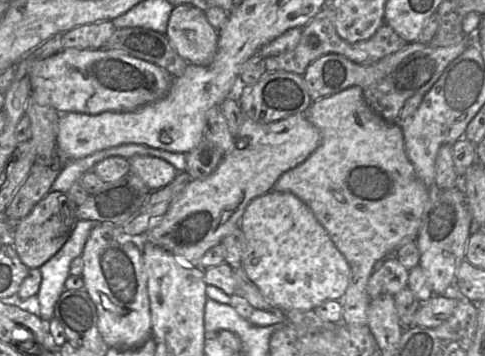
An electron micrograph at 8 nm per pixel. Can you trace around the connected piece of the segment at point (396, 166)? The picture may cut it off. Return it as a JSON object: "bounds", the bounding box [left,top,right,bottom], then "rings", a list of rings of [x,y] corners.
{"bounds":[272,86,430,326],"rings":[[[351,86],[339,93],[313,101],[306,111],[306,116],[319,130],[321,142],[304,162],[282,174],[272,190],[289,192],[302,200],[345,257],[350,265],[351,275],[341,300],[342,322],[346,325],[366,326],[370,302],[367,284],[373,267],[377,261],[396,252],[404,242],[417,238],[430,191],[418,179],[407,157],[400,124],[387,122],[380,117],[365,100],[362,88]]]}

